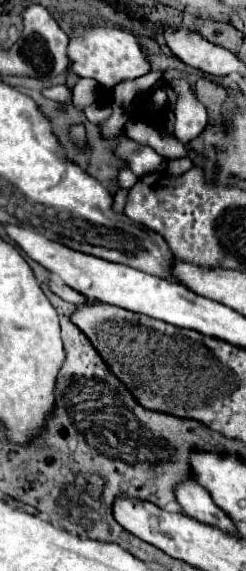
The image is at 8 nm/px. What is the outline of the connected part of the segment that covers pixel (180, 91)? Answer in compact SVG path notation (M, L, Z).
M176 79L172 83L174 93L178 95L178 105L174 109L176 115L176 127L174 127L174 137L182 143L192 141L200 131L206 127L206 109L194 93L190 91L190 85L182 79Z

